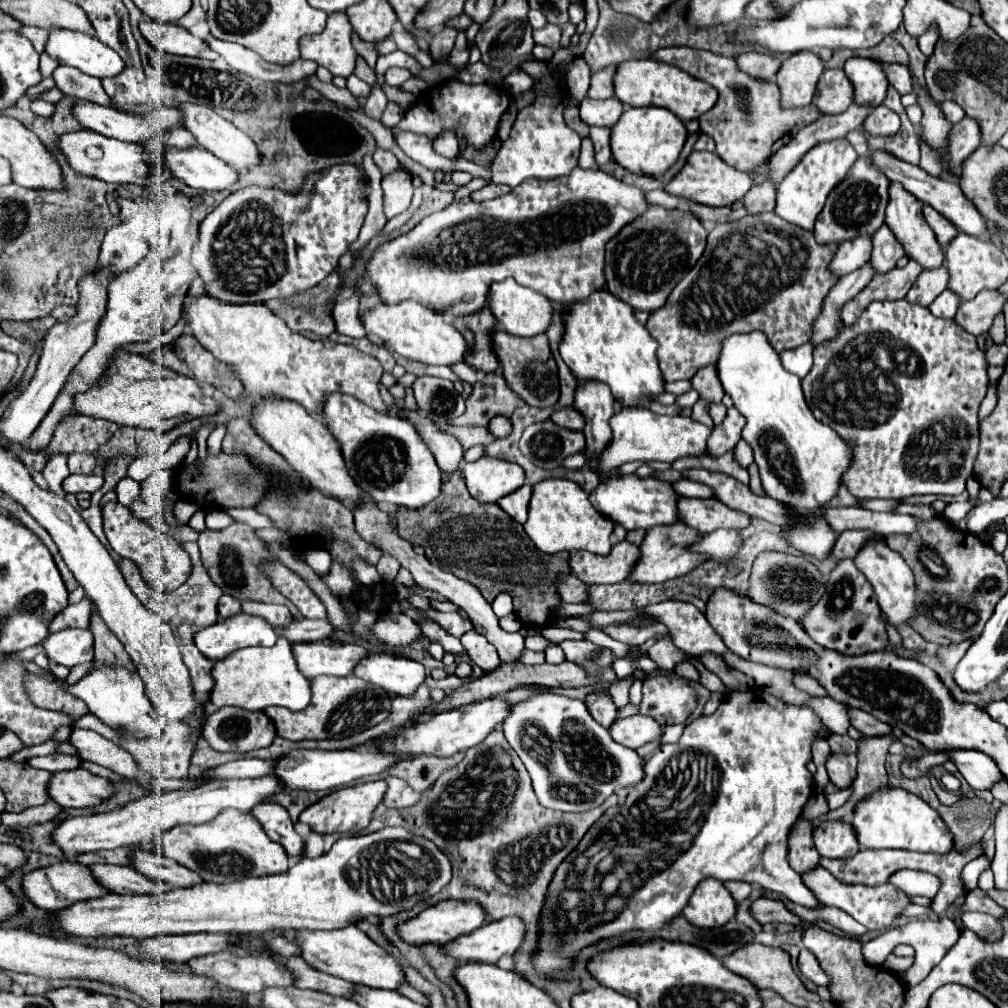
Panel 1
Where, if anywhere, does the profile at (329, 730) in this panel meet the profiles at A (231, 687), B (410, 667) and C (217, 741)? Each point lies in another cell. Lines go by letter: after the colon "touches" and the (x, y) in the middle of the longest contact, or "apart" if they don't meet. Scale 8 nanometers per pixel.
A: touches (290, 709)
B: touches (373, 683)
C: touches (271, 721)

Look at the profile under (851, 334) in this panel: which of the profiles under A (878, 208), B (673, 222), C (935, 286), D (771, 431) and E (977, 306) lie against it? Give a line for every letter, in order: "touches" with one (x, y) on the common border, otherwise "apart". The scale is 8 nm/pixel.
A: apart
B: apart
C: touches (915, 303)
D: touches (829, 427)
E: touches (963, 328)

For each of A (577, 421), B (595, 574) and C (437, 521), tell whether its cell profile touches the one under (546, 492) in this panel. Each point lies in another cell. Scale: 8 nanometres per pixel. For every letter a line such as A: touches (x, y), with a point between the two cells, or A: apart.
A: apart
B: touches (592, 552)
C: touches (538, 547)

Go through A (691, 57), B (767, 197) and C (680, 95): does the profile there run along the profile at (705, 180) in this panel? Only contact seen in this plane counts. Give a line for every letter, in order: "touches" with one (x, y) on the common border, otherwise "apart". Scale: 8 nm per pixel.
A: touches (728, 163)
B: touches (747, 192)
C: apart

